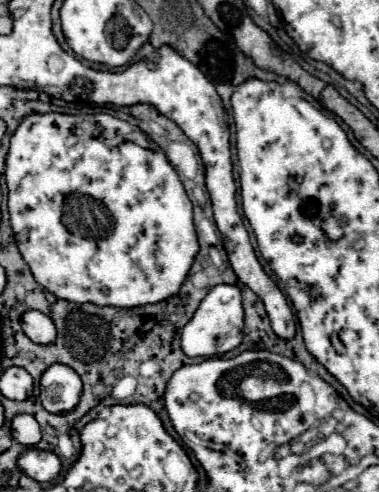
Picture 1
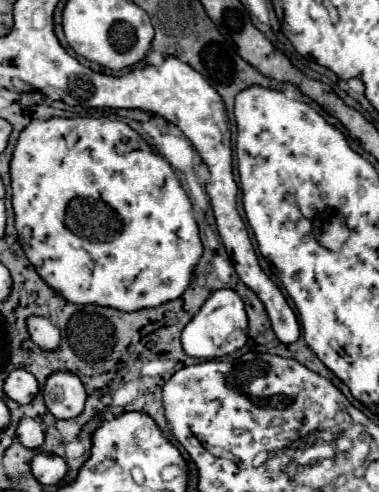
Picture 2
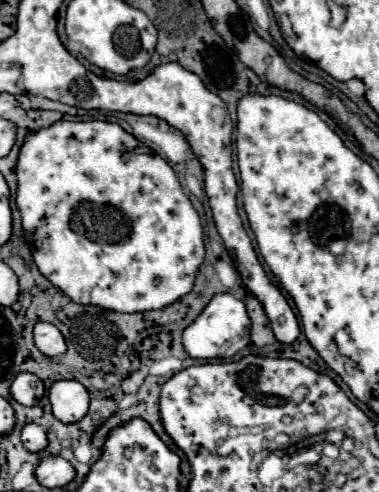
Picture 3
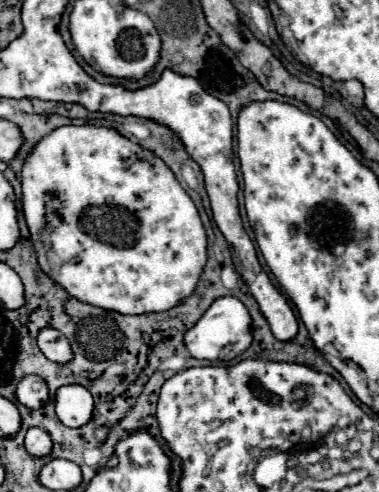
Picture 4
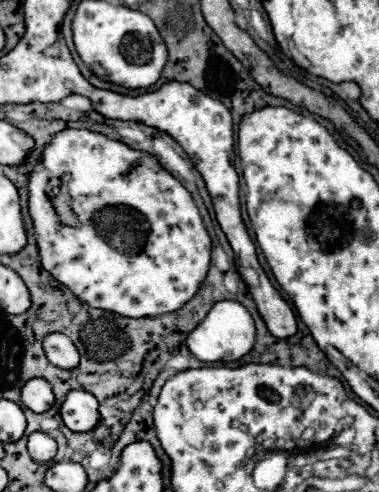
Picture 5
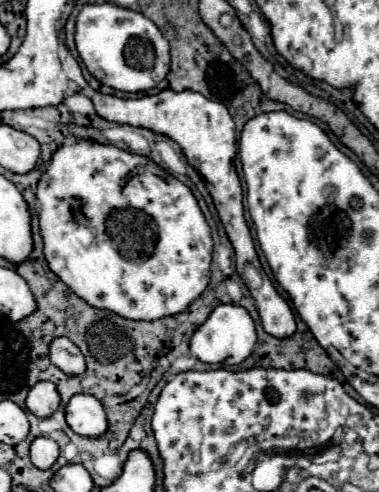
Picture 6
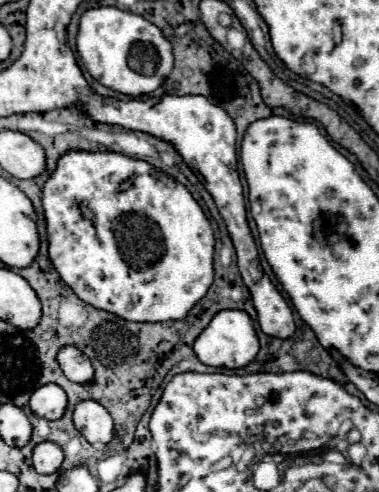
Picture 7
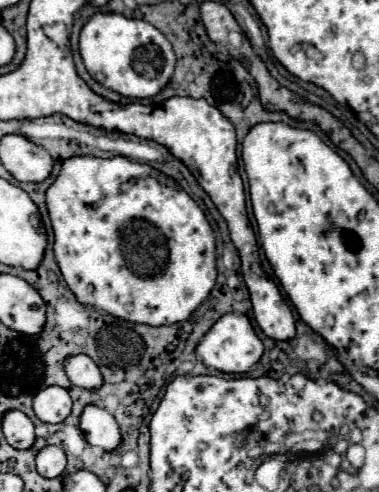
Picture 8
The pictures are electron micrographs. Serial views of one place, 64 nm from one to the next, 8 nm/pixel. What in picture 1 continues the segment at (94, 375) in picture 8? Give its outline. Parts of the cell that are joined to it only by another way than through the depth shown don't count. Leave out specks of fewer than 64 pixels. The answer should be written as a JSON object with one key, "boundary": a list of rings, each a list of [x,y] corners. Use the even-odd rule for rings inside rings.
{"boundary":[[[38,310],[26,312],[22,316],[22,328],[24,328],[24,334],[36,344],[52,344],[56,340],[54,322]]]}

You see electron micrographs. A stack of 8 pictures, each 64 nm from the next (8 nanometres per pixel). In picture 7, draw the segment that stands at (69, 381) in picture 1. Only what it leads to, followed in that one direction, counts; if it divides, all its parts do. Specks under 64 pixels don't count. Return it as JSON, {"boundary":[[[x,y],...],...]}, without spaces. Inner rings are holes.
{"boundary":[[[84,400],[74,408],[72,414],[76,430],[90,442],[108,444],[114,438],[114,420],[108,410],[94,400]]]}

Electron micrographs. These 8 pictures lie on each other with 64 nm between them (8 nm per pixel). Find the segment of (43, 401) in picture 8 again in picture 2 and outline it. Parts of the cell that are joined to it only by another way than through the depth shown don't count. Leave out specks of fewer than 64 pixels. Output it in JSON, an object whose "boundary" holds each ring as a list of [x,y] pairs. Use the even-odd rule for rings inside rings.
{"boundary":[[[18,368],[16,372],[10,372],[10,376],[6,378],[4,392],[8,398],[16,400],[18,404],[30,404],[34,396],[40,392],[40,384],[36,376]]]}

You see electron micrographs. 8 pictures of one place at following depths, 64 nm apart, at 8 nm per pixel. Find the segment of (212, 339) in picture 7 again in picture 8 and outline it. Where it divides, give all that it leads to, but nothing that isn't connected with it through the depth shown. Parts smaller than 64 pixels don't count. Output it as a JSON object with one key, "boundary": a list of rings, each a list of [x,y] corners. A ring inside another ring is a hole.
{"boundary":[[[228,314],[228,316],[222,316],[210,328],[210,332],[198,344],[196,352],[198,352],[198,356],[202,358],[202,362],[208,368],[214,368],[214,370],[224,372],[224,374],[244,374],[260,360],[260,356],[264,352],[264,344],[256,336],[248,316],[244,316],[244,314]]]}

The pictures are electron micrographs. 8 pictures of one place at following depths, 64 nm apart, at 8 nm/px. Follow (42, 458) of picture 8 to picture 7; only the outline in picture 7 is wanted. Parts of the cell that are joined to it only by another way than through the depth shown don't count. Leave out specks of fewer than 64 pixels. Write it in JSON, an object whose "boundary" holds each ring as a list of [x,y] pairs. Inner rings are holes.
{"boundary":[[[42,442],[34,448],[34,468],[40,474],[54,474],[64,462],[64,452],[54,442]]]}

